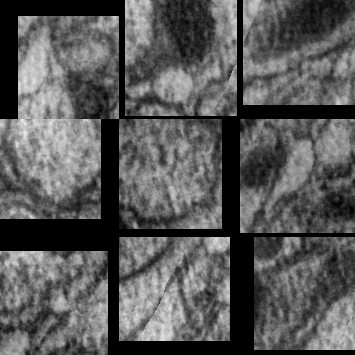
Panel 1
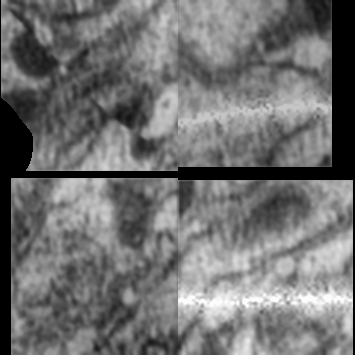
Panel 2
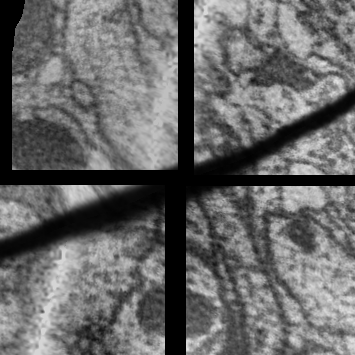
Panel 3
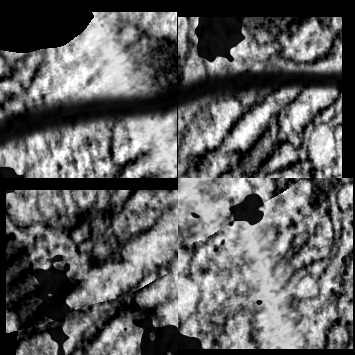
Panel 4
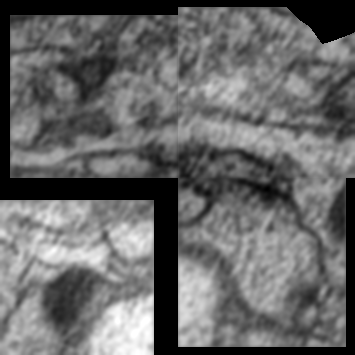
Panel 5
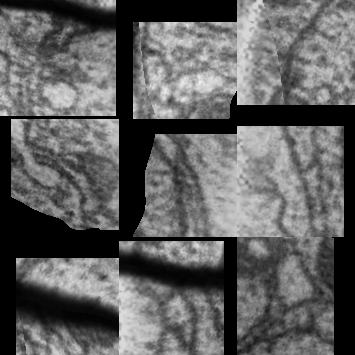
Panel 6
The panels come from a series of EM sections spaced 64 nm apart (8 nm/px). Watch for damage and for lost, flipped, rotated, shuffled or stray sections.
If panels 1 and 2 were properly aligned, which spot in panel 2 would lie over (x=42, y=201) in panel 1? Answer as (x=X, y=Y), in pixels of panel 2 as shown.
(x=201, y=62)

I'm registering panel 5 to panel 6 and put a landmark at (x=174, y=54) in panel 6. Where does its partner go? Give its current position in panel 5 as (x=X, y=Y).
(x=11, y=247)

